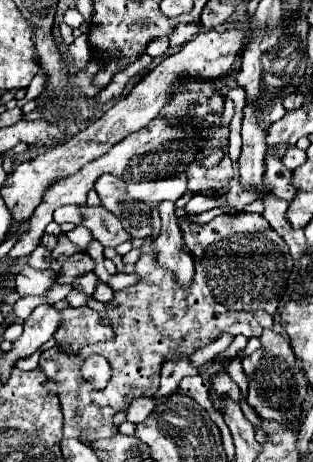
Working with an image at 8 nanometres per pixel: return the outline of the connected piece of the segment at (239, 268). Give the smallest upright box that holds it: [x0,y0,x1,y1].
[39,214,293,440]

